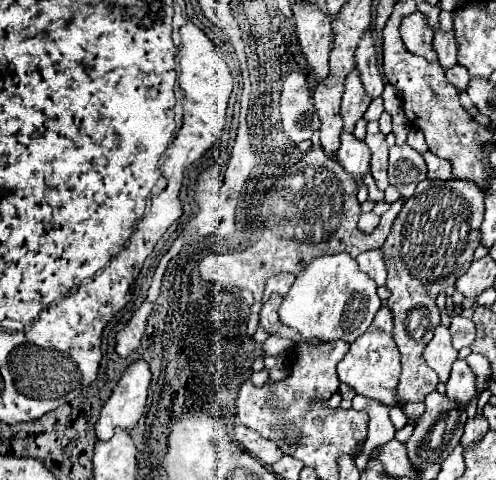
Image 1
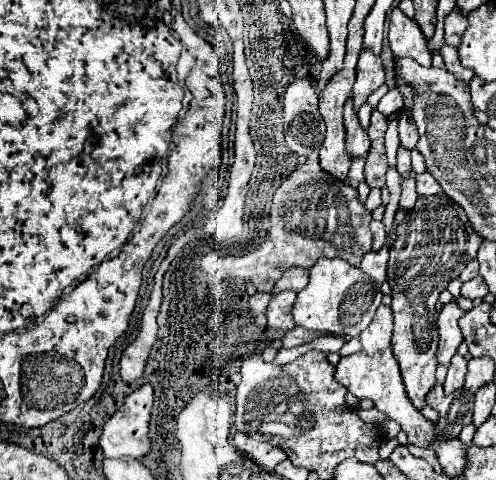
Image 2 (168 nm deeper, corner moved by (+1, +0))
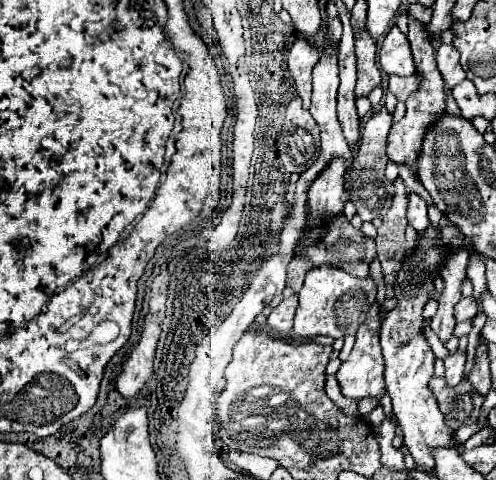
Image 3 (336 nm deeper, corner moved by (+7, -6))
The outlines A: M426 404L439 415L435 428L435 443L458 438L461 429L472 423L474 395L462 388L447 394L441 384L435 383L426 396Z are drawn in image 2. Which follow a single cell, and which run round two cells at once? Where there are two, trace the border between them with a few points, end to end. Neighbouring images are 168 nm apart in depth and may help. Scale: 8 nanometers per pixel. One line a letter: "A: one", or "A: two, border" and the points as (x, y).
A: one

